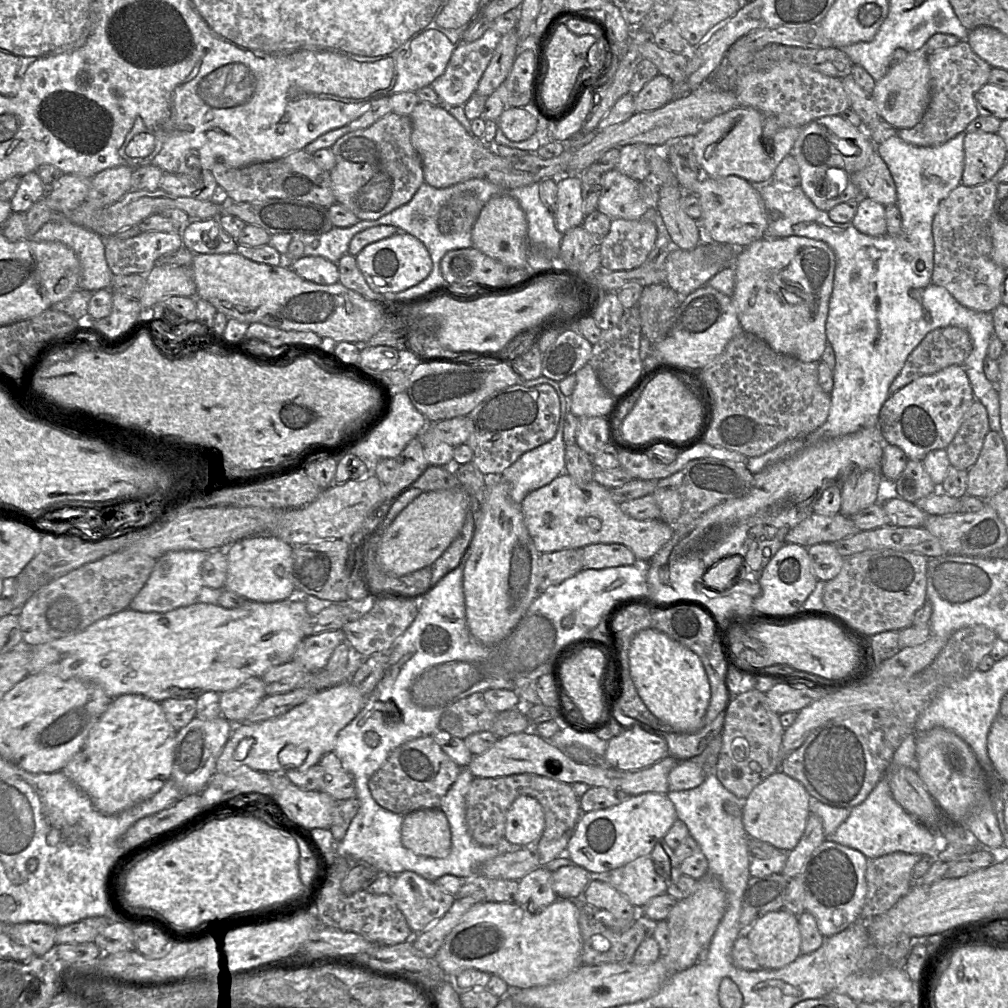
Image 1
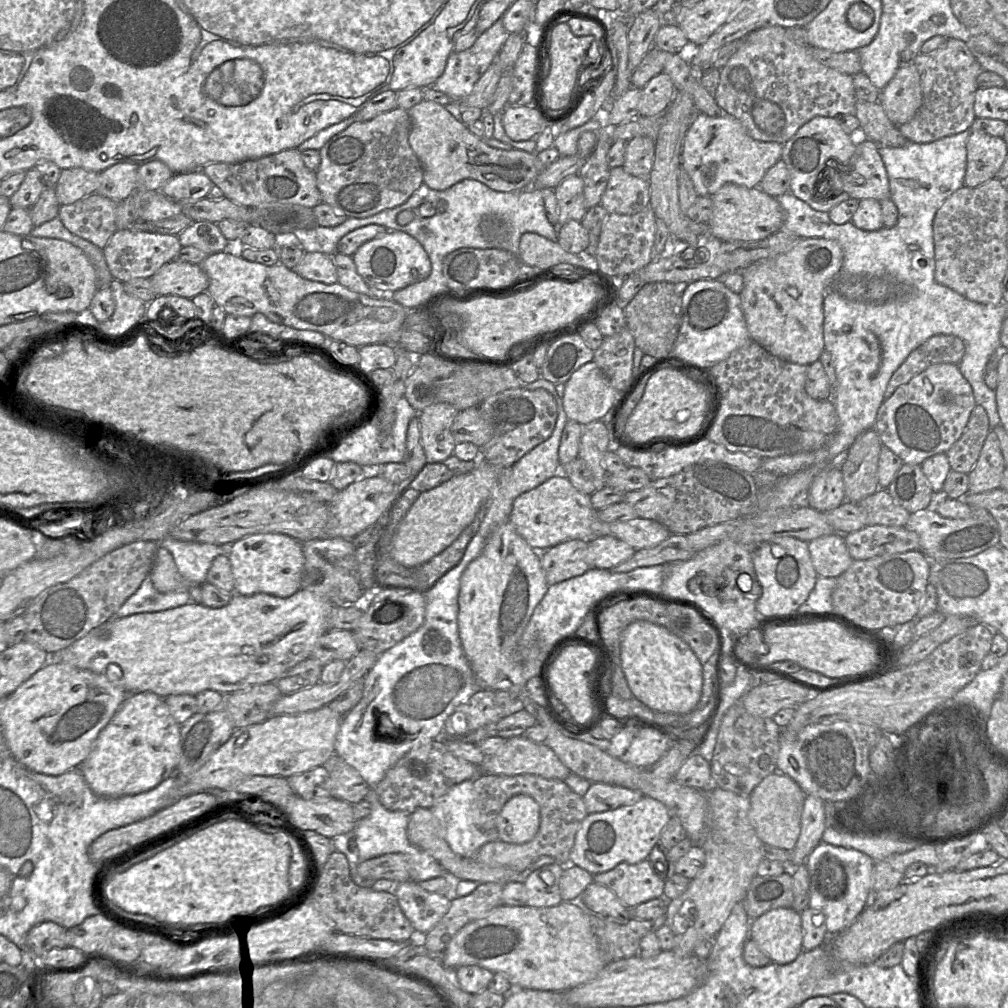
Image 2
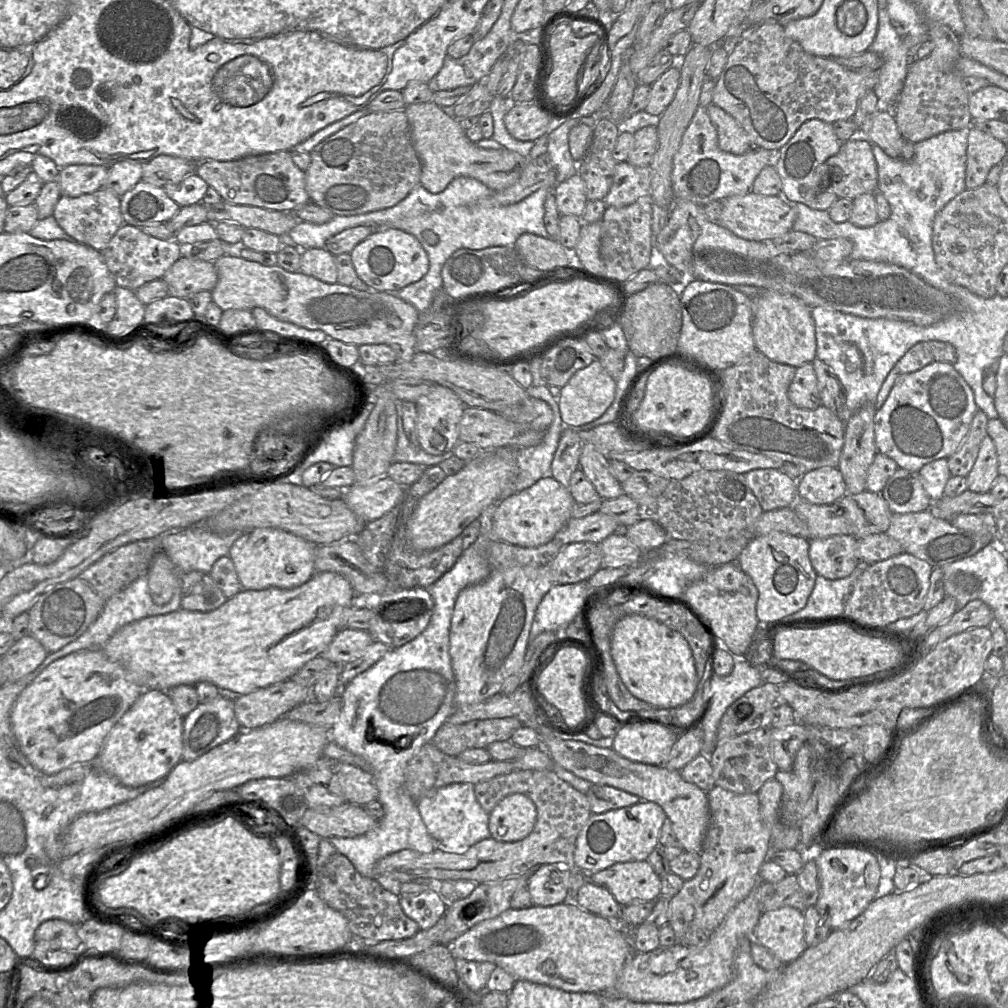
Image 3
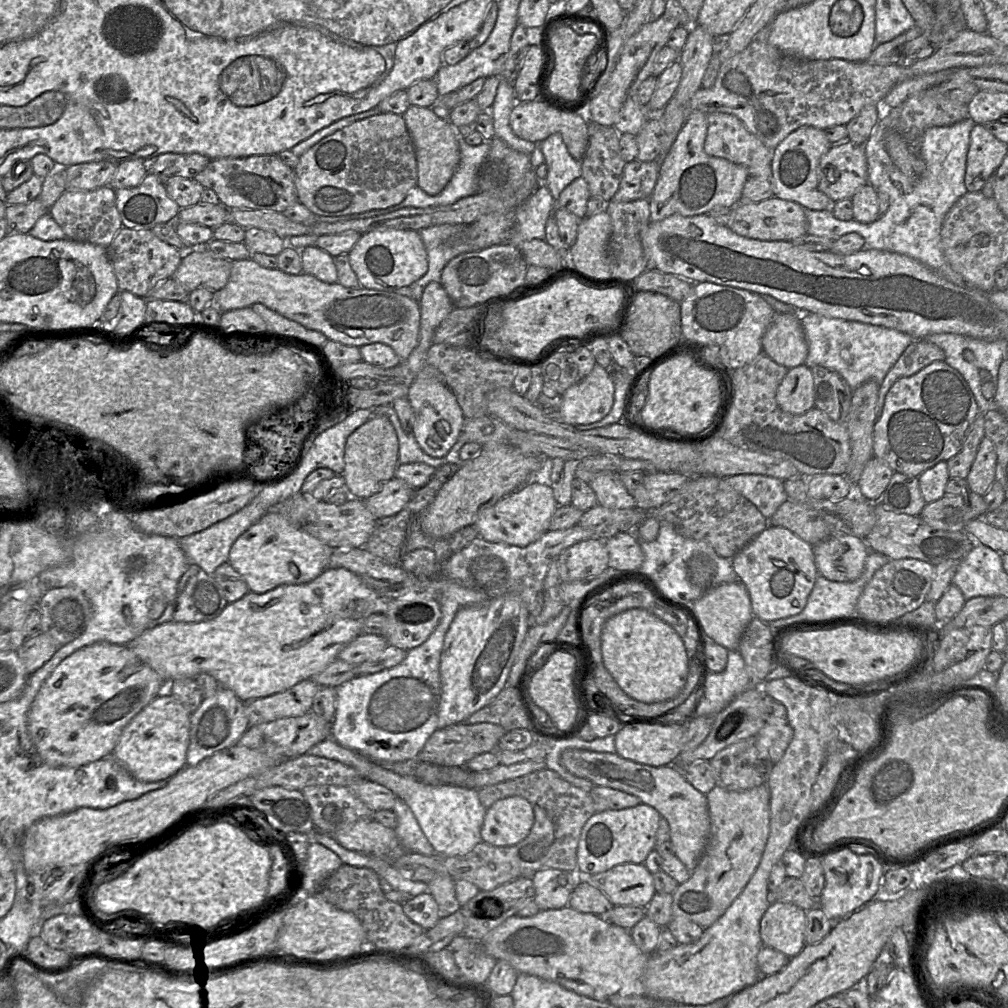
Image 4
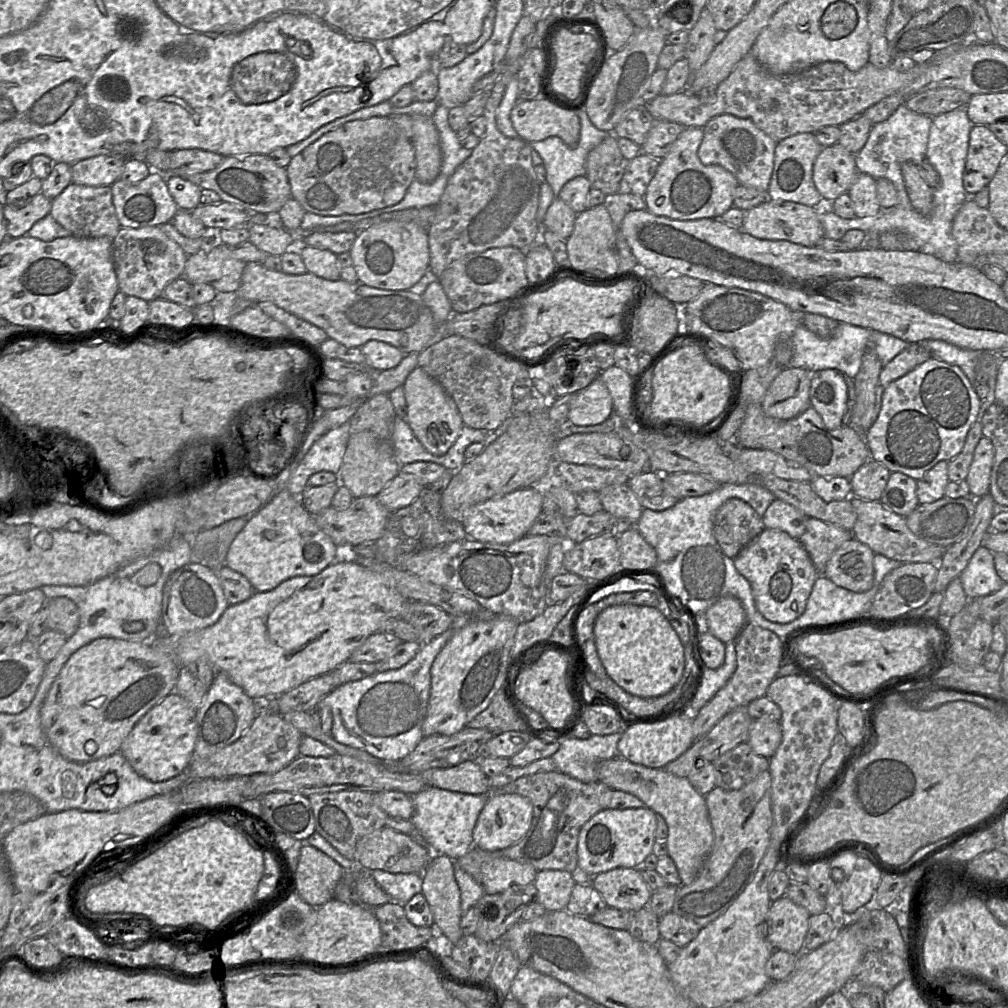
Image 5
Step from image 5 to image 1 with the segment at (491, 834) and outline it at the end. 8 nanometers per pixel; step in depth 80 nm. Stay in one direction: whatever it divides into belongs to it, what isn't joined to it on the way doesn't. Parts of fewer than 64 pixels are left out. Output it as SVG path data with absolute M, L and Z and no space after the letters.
M529 795L518 796L506 813L504 839L514 846L536 844L545 827L541 804Z

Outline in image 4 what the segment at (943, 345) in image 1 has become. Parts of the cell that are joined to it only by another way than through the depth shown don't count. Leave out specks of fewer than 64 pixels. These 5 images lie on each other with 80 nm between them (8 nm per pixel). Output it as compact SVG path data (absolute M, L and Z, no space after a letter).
M915 340L907 346L879 385L877 417L883 409L885 397L889 389L897 380L917 373L934 361L944 360L944 351L927 340Z

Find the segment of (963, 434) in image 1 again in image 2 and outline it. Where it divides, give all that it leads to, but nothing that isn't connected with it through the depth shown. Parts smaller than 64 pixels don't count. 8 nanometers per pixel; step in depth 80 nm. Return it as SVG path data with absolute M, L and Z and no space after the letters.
M976 404L962 435L946 452L951 470L965 474L972 470L990 430L987 412Z

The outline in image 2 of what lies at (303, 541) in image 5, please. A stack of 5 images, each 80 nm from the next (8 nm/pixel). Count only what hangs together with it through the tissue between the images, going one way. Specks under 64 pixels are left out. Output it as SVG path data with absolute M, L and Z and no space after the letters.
M253 534L234 542L228 558L234 577L234 594L269 594L287 598L301 588L304 566L303 544L284 534Z

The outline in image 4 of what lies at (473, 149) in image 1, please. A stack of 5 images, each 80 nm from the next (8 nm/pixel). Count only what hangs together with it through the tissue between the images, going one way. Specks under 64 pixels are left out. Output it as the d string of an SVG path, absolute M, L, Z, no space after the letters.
M410 105L403 114L411 136L417 160L417 185L434 196L443 191L460 162L459 145L451 128L451 122L435 114L431 107Z

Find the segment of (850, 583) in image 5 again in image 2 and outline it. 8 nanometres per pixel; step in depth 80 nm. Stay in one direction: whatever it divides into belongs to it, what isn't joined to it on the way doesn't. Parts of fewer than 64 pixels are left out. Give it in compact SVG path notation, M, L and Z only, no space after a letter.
M833 533L809 541L808 550L818 576L838 577L853 562L844 535L840 533Z

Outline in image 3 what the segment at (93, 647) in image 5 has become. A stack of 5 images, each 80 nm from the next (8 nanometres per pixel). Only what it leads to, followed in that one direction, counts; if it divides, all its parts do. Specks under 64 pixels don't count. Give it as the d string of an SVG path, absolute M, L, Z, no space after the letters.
M100 648L73 652L50 663L21 691L10 712L11 728L26 760L45 774L56 774L77 763L94 762L110 730L143 691Z

